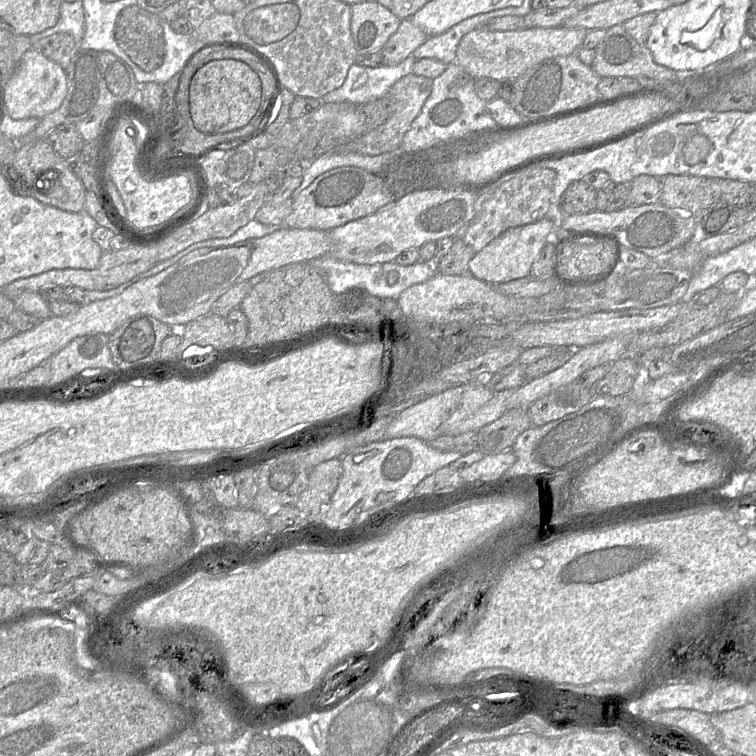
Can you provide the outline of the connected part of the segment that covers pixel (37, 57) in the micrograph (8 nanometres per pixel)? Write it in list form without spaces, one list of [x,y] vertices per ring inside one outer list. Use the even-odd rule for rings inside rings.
[[[36,49],[27,50],[13,74],[4,83],[6,114],[12,119],[42,119],[58,109],[67,91],[66,72]]]

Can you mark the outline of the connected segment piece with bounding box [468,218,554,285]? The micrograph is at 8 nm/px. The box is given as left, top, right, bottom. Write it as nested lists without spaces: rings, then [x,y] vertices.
[[[543,218],[539,221],[509,228],[494,238],[470,260],[468,273],[475,278],[498,285],[526,277],[530,274],[533,263],[547,242],[554,236],[554,223]]]

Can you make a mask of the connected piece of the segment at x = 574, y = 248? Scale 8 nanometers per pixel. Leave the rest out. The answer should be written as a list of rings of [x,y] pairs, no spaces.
[[[581,238],[561,248],[558,270],[566,278],[594,276],[609,271],[618,258],[619,247],[615,241]]]

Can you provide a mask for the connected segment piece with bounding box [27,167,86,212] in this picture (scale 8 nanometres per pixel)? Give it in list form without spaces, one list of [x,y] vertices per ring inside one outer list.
[[[70,167],[57,169],[53,178],[45,181],[44,192],[33,187],[28,188],[31,195],[39,202],[56,207],[63,211],[84,211],[86,189]]]

